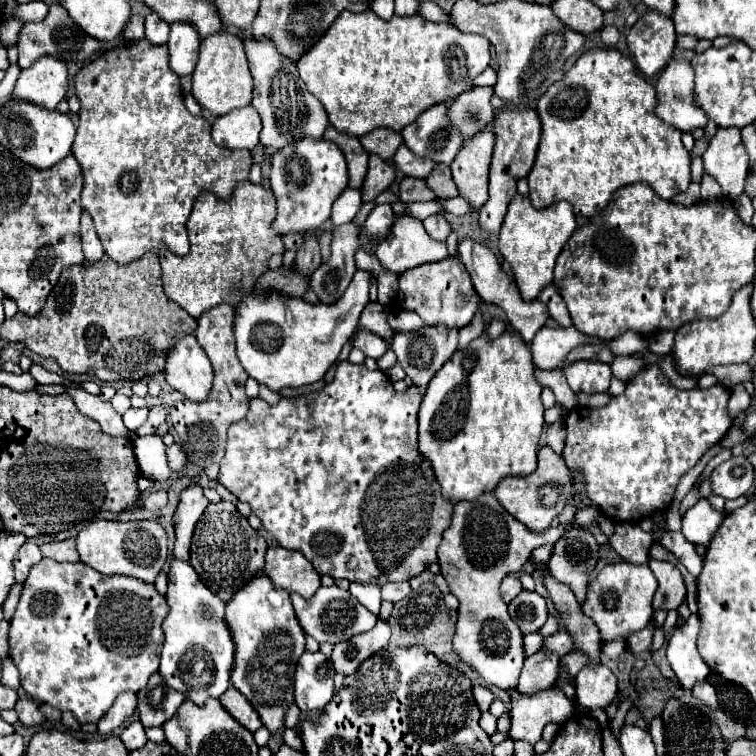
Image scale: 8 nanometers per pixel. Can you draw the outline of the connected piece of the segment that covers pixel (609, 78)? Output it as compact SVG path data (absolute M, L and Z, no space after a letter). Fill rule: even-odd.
M593 48L581 54L575 66L565 72L559 82L551 84L537 102L537 112L541 116L541 142L535 164L527 176L533 206L547 208L549 204L567 200L573 204L575 214L591 218L607 206L617 188L627 184L647 182L665 200L685 192L691 184L691 156L683 148L681 130L659 120L655 116L655 106L655 88L621 52L615 48Z

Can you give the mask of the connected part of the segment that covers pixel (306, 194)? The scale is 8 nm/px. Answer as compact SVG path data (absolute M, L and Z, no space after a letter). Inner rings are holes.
M301 138L283 150L273 154L273 168L271 168L271 190L277 196L277 218L273 222L273 228L279 234L297 230L315 230L331 216L331 206L337 200L337 196L347 188L347 164L343 152L337 148L337 144L327 140L313 140L313 138Z

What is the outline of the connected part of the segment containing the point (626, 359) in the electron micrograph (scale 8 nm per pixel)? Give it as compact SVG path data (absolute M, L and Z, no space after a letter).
M617 356L615 362L611 364L613 374L617 378L621 378L623 382L629 380L629 376L633 376L635 372L639 372L643 366L645 366L643 360L641 358L633 358L633 356Z

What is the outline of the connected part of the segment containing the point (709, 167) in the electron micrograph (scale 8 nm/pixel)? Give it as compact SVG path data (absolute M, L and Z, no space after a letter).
M719 128L703 154L703 164L705 170L719 182L725 196L741 196L749 174L749 156L739 128Z

